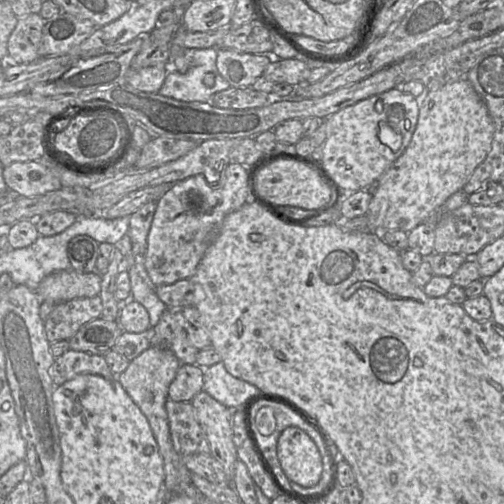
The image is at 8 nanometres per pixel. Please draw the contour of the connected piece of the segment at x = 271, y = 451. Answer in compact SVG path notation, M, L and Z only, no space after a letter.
M260 401L252 408L251 420L261 452L276 478L286 487L289 487L289 483L277 457L277 442L279 436L287 427L296 426L301 428L313 439L320 453L325 451L319 435L297 414L284 405Z

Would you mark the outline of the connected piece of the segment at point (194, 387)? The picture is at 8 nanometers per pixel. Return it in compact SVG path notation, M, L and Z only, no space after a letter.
M197 364L181 365L168 389L168 398L173 401L191 402L203 390L204 368Z

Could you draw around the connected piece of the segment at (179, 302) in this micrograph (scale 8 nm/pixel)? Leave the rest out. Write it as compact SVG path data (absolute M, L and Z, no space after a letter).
M182 279L173 284L156 286L155 293L166 304L167 309L181 309L196 306L204 297L200 284L190 279Z

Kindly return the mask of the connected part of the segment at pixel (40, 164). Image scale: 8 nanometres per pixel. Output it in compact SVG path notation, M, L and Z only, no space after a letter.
M44 158L13 162L3 168L3 178L9 190L23 197L43 195L62 188L59 178L45 166Z

